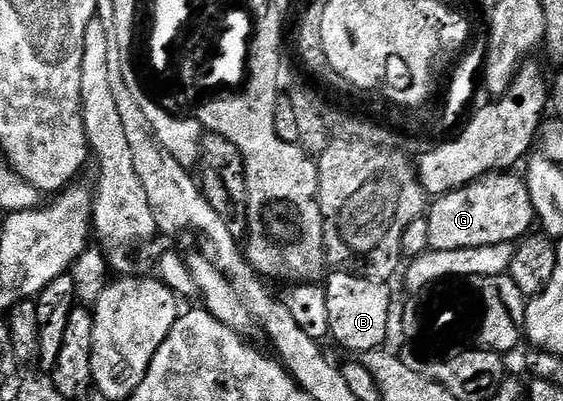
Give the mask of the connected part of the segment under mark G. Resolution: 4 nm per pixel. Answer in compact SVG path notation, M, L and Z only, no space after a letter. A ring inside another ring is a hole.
M497 172L484 174L476 182L466 184L449 194L441 194L436 202L427 207L428 220L428 248L442 252L454 252L454 248L478 248L479 246L493 246L494 244L516 244L533 229L536 222L534 204L530 200L528 183L516 172Z

